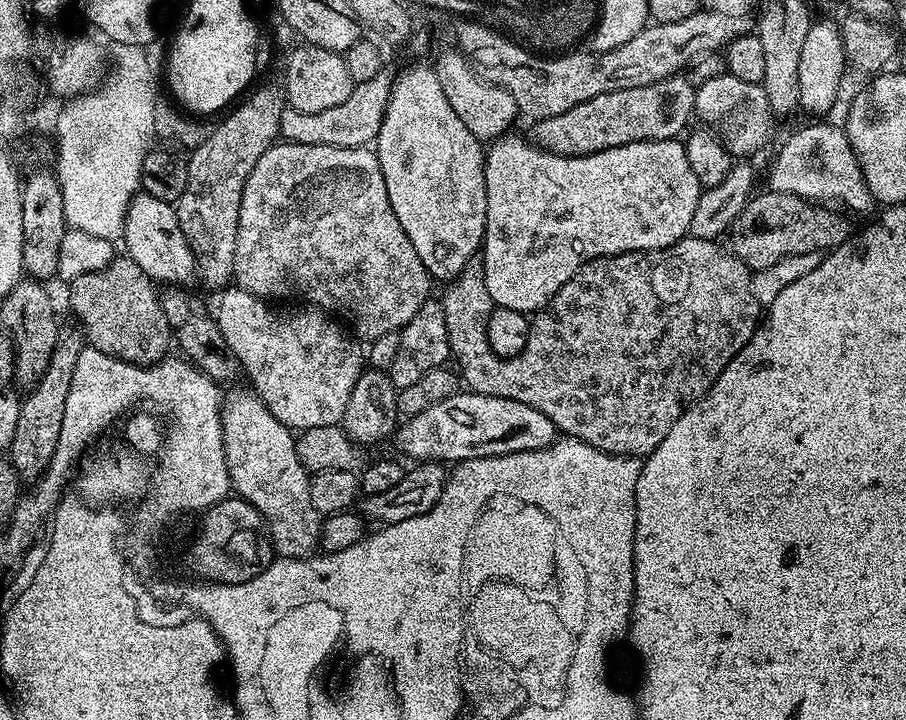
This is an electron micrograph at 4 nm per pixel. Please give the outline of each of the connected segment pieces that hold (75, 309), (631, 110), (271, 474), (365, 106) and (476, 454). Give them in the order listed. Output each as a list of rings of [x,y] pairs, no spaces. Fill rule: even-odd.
[[[126,254],[117,255],[108,266],[102,270],[94,270],[94,274],[82,274],[82,278],[74,278],[67,285],[68,300],[72,303],[72,312],[80,316],[79,327],[82,329],[85,341],[91,347],[98,348],[119,360],[131,364],[151,366],[159,364],[169,355],[168,343],[173,343],[172,327],[166,322],[166,314],[162,314],[162,302],[157,281],[151,280]]]
[[[677,74],[650,86],[634,86],[634,90],[598,94],[598,98],[582,102],[566,110],[566,114],[536,120],[530,136],[539,147],[556,152],[559,156],[585,156],[610,150],[614,146],[626,146],[630,142],[674,140],[681,135],[680,131],[683,133],[689,127],[688,119],[693,119],[696,90],[697,85],[687,75]]]
[[[229,387],[223,393],[220,405],[222,446],[226,454],[226,470],[230,474],[232,483],[231,491],[239,499],[250,502],[254,510],[258,510],[258,514],[264,520],[265,528],[268,529],[268,539],[272,541],[277,557],[289,556],[289,561],[303,561],[320,548],[322,514],[314,510],[314,502],[310,499],[310,473],[298,458],[296,436],[293,429],[287,428],[285,424],[278,422],[278,418],[274,418],[274,414],[270,414],[260,395],[253,392],[251,387],[236,387]]]
[[[385,70],[374,74],[370,82],[353,87],[350,98],[330,110],[318,110],[318,114],[302,114],[285,107],[280,119],[280,136],[289,144],[313,144],[335,148],[366,148],[375,141],[380,123],[386,114],[388,100],[392,97],[393,73]]]
[[[471,390],[455,392],[450,398],[442,398],[442,402],[422,410],[422,414],[407,417],[394,433],[397,446],[412,459],[412,462],[459,462],[502,454],[518,454],[548,448],[557,438],[554,422],[550,422],[550,418],[546,418],[542,410],[534,410],[534,406],[526,406],[526,402],[514,402],[514,398],[487,396]]]

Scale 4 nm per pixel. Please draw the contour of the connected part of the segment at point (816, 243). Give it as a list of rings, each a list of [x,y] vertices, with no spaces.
[[[764,190],[761,196],[760,193],[753,195],[739,218],[732,223],[730,248],[749,270],[774,266],[774,262],[782,262],[782,258],[794,254],[824,254],[845,244],[853,235],[854,228],[848,225],[847,218],[843,211],[835,207],[814,204],[794,194]]]

